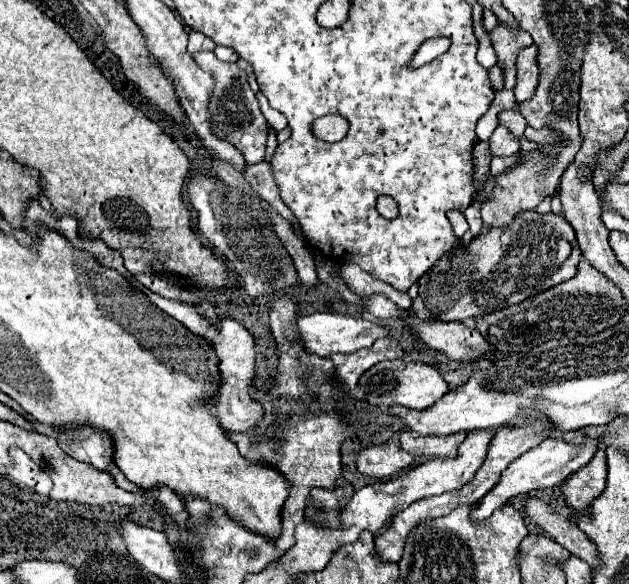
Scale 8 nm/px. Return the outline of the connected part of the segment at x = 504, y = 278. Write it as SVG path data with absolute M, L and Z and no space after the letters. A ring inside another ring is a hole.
M526 210L526 212L518 212L516 218L506 226L506 228L490 228L482 230L480 236L476 236L470 244L456 244L448 254L444 254L448 260L438 260L434 268L430 268L426 274L420 276L418 280L418 296L409 310L401 310L395 304L387 299L384 295L376 294L376 296L366 296L360 298L362 300L362 308L376 316L376 318L402 318L404 314L418 314L420 318L428 318L428 320L444 320L444 322L452 322L452 320L466 320L466 318L476 318L476 316L484 316L490 314L494 310L500 308L508 308L512 304L520 304L530 296L536 296L568 278L572 278L576 274L576 266L580 262L582 250L578 248L578 240L574 234L574 228L570 228L570 224L564 220L564 216L558 214L538 214L536 210ZM570 238L570 254L566 260L558 260L558 242Z

